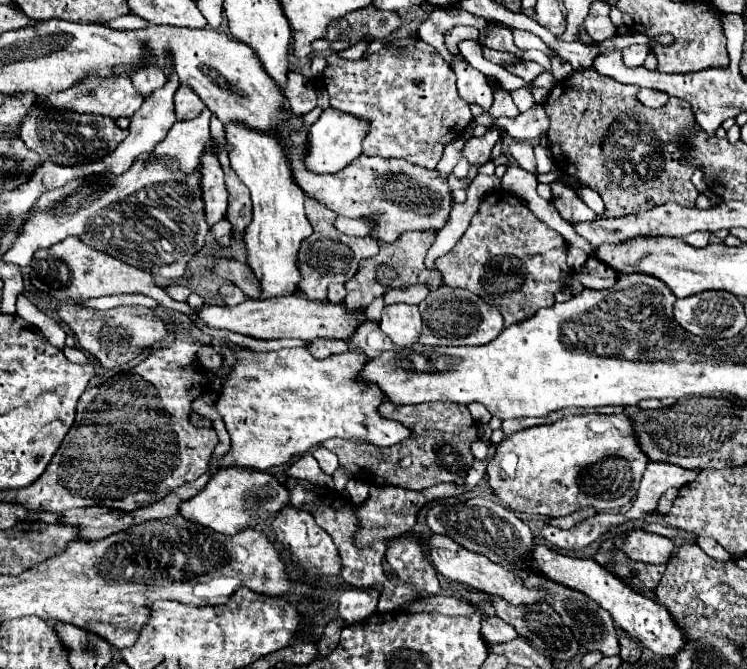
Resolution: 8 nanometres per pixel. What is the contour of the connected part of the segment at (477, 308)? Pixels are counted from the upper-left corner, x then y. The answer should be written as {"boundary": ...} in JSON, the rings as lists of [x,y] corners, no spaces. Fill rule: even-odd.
{"boundary":[[[442,285],[440,289],[432,291],[422,303],[420,303],[420,315],[422,315],[422,335],[420,343],[436,347],[436,345],[486,345],[494,341],[504,331],[502,315],[496,307],[482,301],[478,295],[466,291],[466,289],[454,289],[448,285]]]}

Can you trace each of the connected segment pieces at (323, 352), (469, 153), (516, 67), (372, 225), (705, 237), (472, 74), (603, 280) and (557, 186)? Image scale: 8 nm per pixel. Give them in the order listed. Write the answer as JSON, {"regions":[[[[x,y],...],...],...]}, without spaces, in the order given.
{"regions":[[[[316,339],[316,341],[310,341],[308,351],[316,359],[328,359],[328,357],[332,357],[336,353],[348,351],[348,343],[342,341],[342,339]]],[[[488,129],[488,133],[484,137],[472,137],[466,141],[466,145],[462,149],[462,157],[470,165],[480,167],[490,159],[492,147],[496,145],[498,139],[500,139],[500,129]]],[[[514,61],[514,63],[506,63],[504,69],[508,69],[510,73],[522,77],[524,81],[532,81],[536,75],[540,75],[544,69],[540,64],[534,61]]],[[[338,217],[336,219],[336,229],[346,233],[346,235],[354,235],[354,237],[366,237],[370,231],[376,229],[376,221],[374,219],[350,219],[350,217]]],[[[698,231],[698,233],[692,233],[688,239],[684,239],[686,243],[690,243],[692,247],[704,247],[704,245],[708,245],[710,243],[710,237],[712,237],[712,233],[708,233],[708,231]]],[[[454,59],[452,69],[458,77],[458,93],[464,99],[466,105],[480,105],[484,111],[490,109],[492,105],[492,89],[486,85],[486,77],[472,69],[468,63],[462,63]]],[[[588,257],[588,261],[584,263],[584,267],[576,277],[586,289],[608,289],[616,283],[616,271],[614,271],[614,279],[608,273],[610,273],[610,267],[606,267],[596,257]]],[[[558,181],[550,183],[550,187],[552,187],[552,205],[558,209],[562,219],[574,221],[574,223],[596,219],[596,213],[578,199],[578,195],[572,187],[558,183]]]]}

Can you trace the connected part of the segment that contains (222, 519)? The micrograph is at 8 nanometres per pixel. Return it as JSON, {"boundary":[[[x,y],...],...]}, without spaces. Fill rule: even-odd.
{"boundary":[[[228,467],[220,469],[196,497],[184,501],[180,505],[180,515],[218,533],[234,535],[254,527],[256,519],[258,522],[265,521],[286,505],[290,505],[290,489],[283,482],[278,482],[275,476],[252,469]]]}

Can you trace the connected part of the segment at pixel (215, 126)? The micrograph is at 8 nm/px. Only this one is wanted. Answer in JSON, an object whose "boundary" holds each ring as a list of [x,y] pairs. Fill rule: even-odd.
{"boundary":[[[214,115],[212,117],[212,139],[214,145],[208,153],[202,155],[202,167],[200,167],[200,191],[202,191],[202,201],[204,201],[204,215],[206,223],[214,225],[224,219],[226,205],[228,205],[228,193],[224,187],[224,173],[220,169],[218,153],[226,145],[224,137],[224,123]]]}

